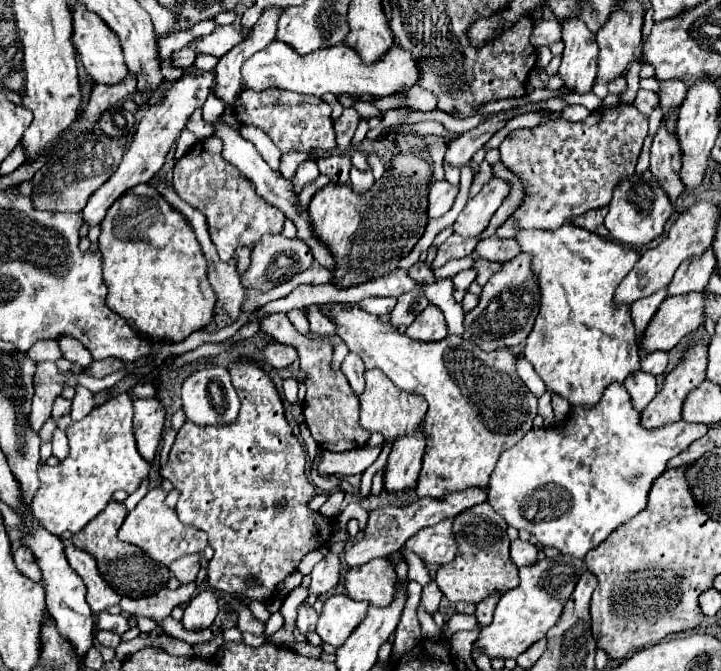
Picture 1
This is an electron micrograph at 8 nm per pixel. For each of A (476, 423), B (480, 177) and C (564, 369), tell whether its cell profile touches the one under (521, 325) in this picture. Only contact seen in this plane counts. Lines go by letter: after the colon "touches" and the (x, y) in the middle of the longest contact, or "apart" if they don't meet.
A: touches (484, 349)
B: apart
C: touches (538, 295)

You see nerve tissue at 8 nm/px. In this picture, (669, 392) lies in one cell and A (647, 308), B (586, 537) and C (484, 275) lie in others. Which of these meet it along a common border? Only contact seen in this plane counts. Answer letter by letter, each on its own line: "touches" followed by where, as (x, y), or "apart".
A: apart
B: touches (656, 427)
C: apart

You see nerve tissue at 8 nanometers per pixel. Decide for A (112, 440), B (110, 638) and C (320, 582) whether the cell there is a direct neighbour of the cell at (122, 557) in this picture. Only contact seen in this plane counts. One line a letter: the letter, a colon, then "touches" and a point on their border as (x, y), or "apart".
A: touches (92, 519)
B: apart
C: apart

